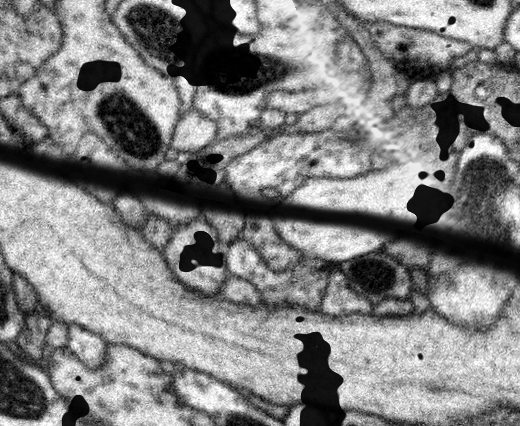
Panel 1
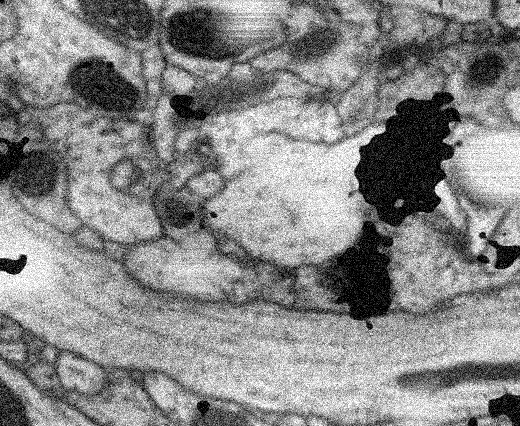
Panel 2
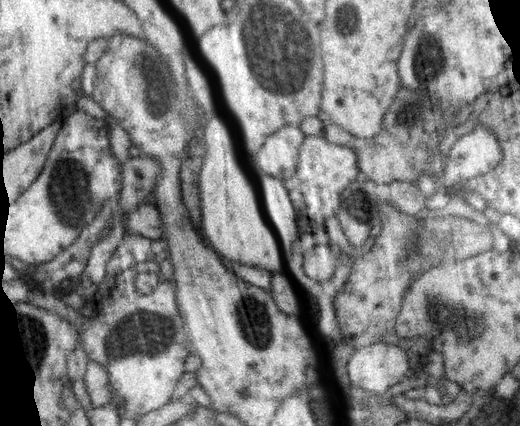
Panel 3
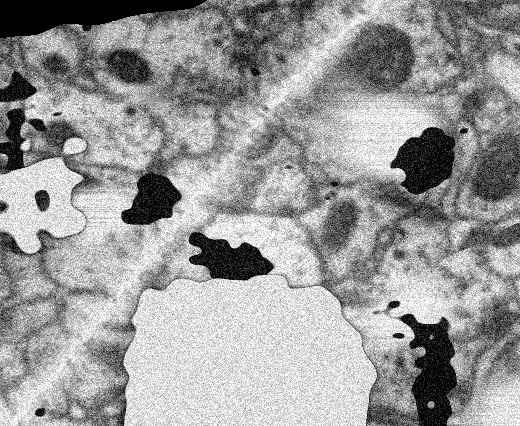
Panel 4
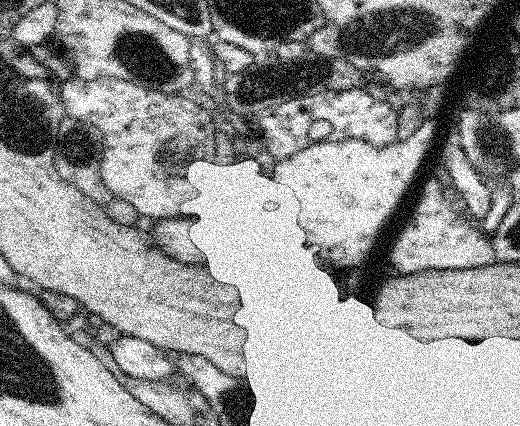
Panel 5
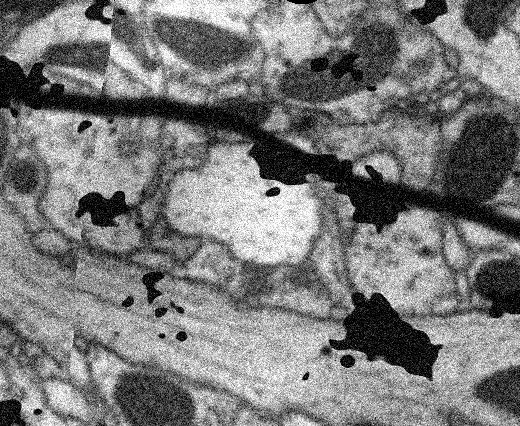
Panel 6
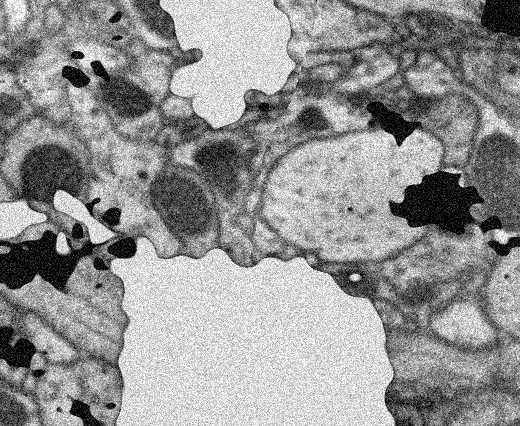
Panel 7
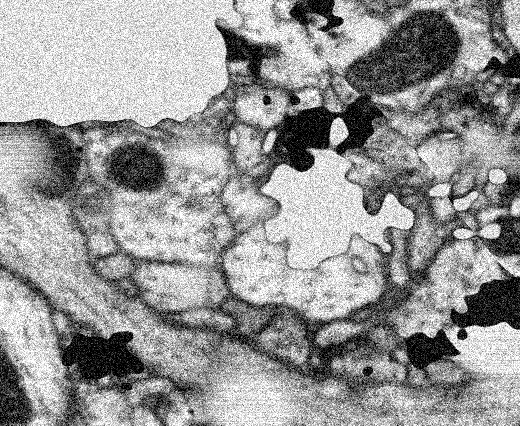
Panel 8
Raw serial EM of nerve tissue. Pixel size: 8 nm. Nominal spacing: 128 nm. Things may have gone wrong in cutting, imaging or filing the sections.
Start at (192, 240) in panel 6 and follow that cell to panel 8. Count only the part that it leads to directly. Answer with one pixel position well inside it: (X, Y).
(249, 321)

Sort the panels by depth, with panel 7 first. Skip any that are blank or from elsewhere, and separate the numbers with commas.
7, 1, 2, 5, 6, 8, 4, 3

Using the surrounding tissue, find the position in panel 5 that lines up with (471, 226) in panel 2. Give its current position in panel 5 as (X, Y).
(485, 203)

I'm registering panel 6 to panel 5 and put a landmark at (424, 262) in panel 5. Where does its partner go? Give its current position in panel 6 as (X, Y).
(397, 302)

